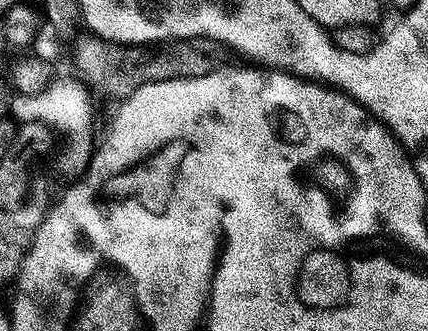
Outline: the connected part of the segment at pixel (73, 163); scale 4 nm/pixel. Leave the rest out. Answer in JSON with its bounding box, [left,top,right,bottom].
[29,77,95,176]

